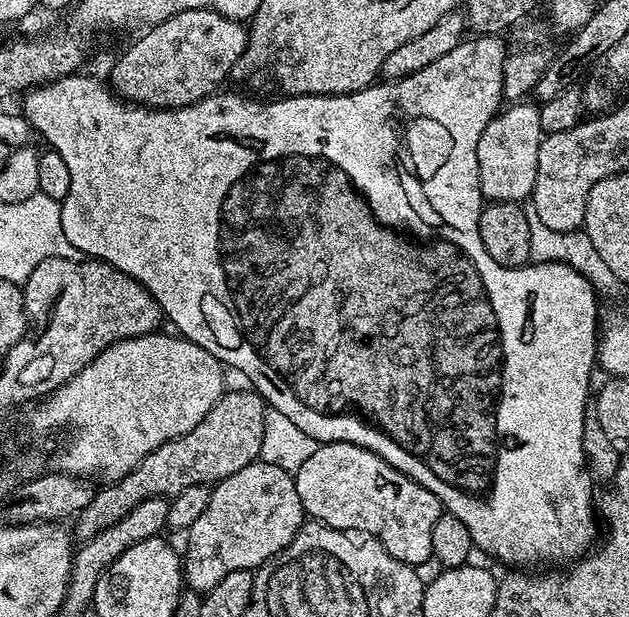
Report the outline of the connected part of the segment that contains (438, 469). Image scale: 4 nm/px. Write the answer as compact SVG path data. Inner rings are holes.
M477 34L477 35L474 35L474 36L473 36L473 37L472 37L472 38L466 38L466 39L464 39L464 40L462 40L462 41L461 41L461 44L460 44L460 45L459 45L459 46L455 46L455 50L451 50L451 54L443 54L443 58L439 58L439 59L438 59L438 60L436 60L436 62L431 62L431 66L423 66L423 70L415 70L415 74L411 74L411 75L410 75L410 76L405 76L405 77L403 77L403 79L402 79L402 80L387 80L387 81L384 81L384 82L374 82L374 83L372 83L372 84L370 84L370 85L369 85L369 87L368 87L368 88L364 88L364 89L363 89L363 90L359 90L359 91L358 91L358 92L352 92L352 93L351 93L351 94L339 94L339 95L338 95L338 96L281 96L281 97L280 97L280 98L273 98L273 99L270 99L270 100L273 100L273 101L271 101L271 102L270 102L270 104L264 104L264 102L263 102L263 101L261 101L261 100L264 100L264 99L261 99L261 98L254 98L254 97L253 97L253 96L252 96L252 95L249 95L249 94L244 94L244 95L245 95L245 96L240 96L240 94L239 94L239 93L237 93L237 92L225 92L225 91L226 91L226 90L218 90L218 91L216 91L216 92L214 92L214 93L213 93L213 95L211 95L211 96L208 96L208 97L207 97L207 98L203 98L203 99L202 99L202 100L200 100L200 101L199 101L199 102L195 102L195 103L194 103L194 104L192 104L192 105L191 105L191 106L183 106L183 107L182 107L182 108L142 108L142 107L140 107L140 106L134 106L134 105L132 105L132 104L130 104L130 103L129 103L129 101L127 101L127 100L123 100L123 99L120 99L120 98L118 98L118 97L117 97L117 96L116 96L116 95L115 95L115 93L114 93L114 91L113 91L113 89L112 89L112 87L110 87L110 85L109 85L109 84L108 84L108 83L106 83L106 81L105 81L105 80L104 80L104 79L101 79L101 80L102 80L102 81L101 81L101 80L96 80L96 78L95 78L95 77L93 77L93 76L81 76L81 75L82 75L82 74L74 74L74 75L72 75L72 76L64 76L64 77L63 77L63 78L59 78L59 79L58 79L58 80L52 80L52 81L51 81L51 83L49 83L49 84L42 84L42 85L40 85L40 86L38 86L38 87L36 87L36 88L30 88L30 89L28 89L28 91L26 91L26 92L25 92L25 93L24 93L24 96L23 96L23 99L25 99L25 109L23 109L23 115L24 115L24 117L25 117L25 118L26 118L26 120L27 120L27 121L28 121L28 124L29 124L29 127L30 127L30 129L33 129L33 130L36 130L36 131L37 131L37 129L38 129L38 130L39 130L39 131L40 131L40 132L41 132L41 133L42 133L42 134L43 134L43 135L44 135L44 136L45 136L45 137L46 137L46 138L47 138L47 140L48 140L48 142L49 142L49 143L50 143L50 144L48 144L48 145L49 145L49 146L50 146L50 147L51 147L51 148L52 148L52 151L54 151L54 152L58 152L58 154L60 154L60 155L61 155L61 157L62 157L62 158L63 158L63 162L67 162L67 170L71 170L71 190L67 190L67 198L66 198L66 199L65 199L65 200L62 200L62 201L61 201L61 221L62 221L62 222L63 222L63 234L67 234L67 240L68 240L68 241L69 241L69 242L71 242L71 246L75 246L75 247L76 247L76 248L78 248L78 250L80 250L80 252L82 252L82 254L84 254L84 255L85 255L85 256L86 256L86 257L89 257L89 258L96 258L96 259L99 259L99 260L103 260L103 261L105 261L105 262L107 262L107 263L108 263L108 264L110 264L110 265L111 265L111 266L115 266L115 268L116 268L116 269L117 269L117 270L119 270L119 271L120 271L120 272L122 272L122 273L123 273L123 274L127 274L127 275L128 275L128 276L130 276L130 277L131 277L131 278L135 278L135 279L136 279L136 280L137 280L137 281L138 281L138 282L140 282L140 284L142 284L142 286L144 286L144 287L145 287L145 288L146 288L146 290L147 290L147 291L148 291L148 292L150 292L150 293L151 293L151 295L153 295L153 297L154 297L154 298L155 298L155 300L156 300L156 301L157 301L157 302L159 302L159 306L160 306L160 307L161 307L161 311L162 311L162 313L163 313L163 316L164 316L164 319L165 319L165 320L166 320L166 321L168 321L168 323L169 323L169 320L170 320L170 322L171 322L171 323L173 323L173 324L174 324L174 326L175 326L175 327L177 327L177 328L174 328L174 329L176 329L176 331L177 331L177 332L178 332L178 333L180 333L180 335L182 335L182 336L184 336L184 337L185 337L185 339L187 339L187 340L190 340L190 341L191 341L191 342L195 342L195 343L196 343L196 344L198 344L198 345L199 345L199 346L203 346L203 350L207 350L207 351L208 351L208 352L209 352L209 353L211 353L211 354L212 354L212 356L213 356L213 357L214 357L214 358L215 358L215 359L217 359L217 360L220 360L220 361L221 361L221 363L222 363L222 365L225 365L225 366L228 366L228 367L229 367L229 368L230 368L230 369L232 369L232 368L231 368L231 367L233 367L233 368L234 368L234 370L235 370L235 371L237 371L237 372L242 372L242 374L243 374L243 375L245 375L245 376L246 376L246 378L247 378L247 379L249 379L249 380L250 380L250 382L251 382L251 383L253 383L253 384L250 384L250 385L252 385L252 387L253 387L253 388L254 388L254 389L255 389L255 390L256 390L256 391L257 391L257 393L258 393L258 394L260 394L260 395L261 395L261 397L262 397L262 398L264 398L264 400L265 400L265 403L266 403L266 405L268 405L268 407L270 407L270 408L274 408L274 409L275 409L275 410L279 410L279 414L283 414L283 415L284 415L284 416L285 416L285 417L286 417L286 418L291 418L291 422L295 422L295 426L299 426L299 430L303 430L303 434L311 434L311 438L315 438L315 439L316 439L316 440L318 440L318 442L332 442L332 441L334 441L334 440L338 440L338 441L339 441L339 442L347 442L347 443L348 443L348 444L354 444L354 445L355 445L355 446L363 446L363 447L364 447L364 448L366 448L366 449L367 449L367 450L371 450L371 451L372 451L372 452L374 452L374 453L375 453L375 454L379 454L379 458L383 458L383 459L384 459L384 460L386 460L386 462L387 462L387 463L389 463L389 464L390 464L390 465L391 465L391 466L395 466L395 470L399 470L399 471L400 471L400 472L402 472L402 473L403 473L403 474L407 474L407 478L411 478L411 479L412 479L412 480L414 480L414 481L415 481L415 482L419 482L419 486L423 486L423 487L424 487L424 488L426 488L426 489L427 489L427 490L431 490L431 494L435 494L435 498L439 498L439 502L440 502L440 503L441 503L441 507L442 507L442 509L444 509L444 511L445 511L445 512L446 512L446 513L449 513L449 514L451 514L451 515L454 515L454 516L455 516L455 518L459 518L459 520L460 520L460 521L462 521L462 522L463 522L463 523L464 523L464 525L465 525L465 526L467 526L467 529L469 529L469 530L470 530L470 534L471 534L471 538L472 538L472 539L473 539L473 546L474 546L474 547L475 547L475 548L482 548L482 549L483 549L483 550L484 550L484 551L485 551L485 553L486 553L486 554L487 554L487 555L489 555L489 556L491 556L491 557L493 557L493 559L494 559L494 561L497 561L497 562L500 562L500 563L501 563L501 560L502 560L502 562L503 562L503 563L505 563L505 564L509 564L509 565L505 565L505 566L533 566L533 565L529 565L529 564L553 564L553 565L549 565L549 566L568 566L568 565L570 565L570 564L572 564L572 563L574 563L574 562L576 562L576 561L578 561L578 560L580 560L580 559L581 559L581 557L582 557L582 556L584 556L584 555L586 555L586 553L588 553L588 552L589 552L589 551L590 551L590 549L592 549L592 548L593 548L593 547L594 547L594 544L595 544L595 541L596 541L596 540L597 540L597 539L598 539L598 536L599 536L599 520L598 520L598 517L597 517L597 516L596 516L596 515L595 515L595 492L594 492L594 496L593 496L593 484L594 484L594 485L595 485L595 480L594 480L594 477L593 477L593 476L592 476L592 475L591 475L591 473L590 473L590 471L589 471L589 469L588 469L588 467L587 467L587 465L586 465L586 462L585 462L585 451L584 451L584 450L583 450L583 422L584 422L584 421L585 421L585 417L586 417L586 415L587 415L587 409L585 409L585 407L587 407L587 406L588 406L588 404L589 404L589 407L590 407L590 404L591 404L591 388L590 388L590 392L589 392L589 379L591 379L591 378L592 378L592 376L593 376L593 368L594 368L594 372L595 372L595 365L596 365L596 364L597 364L597 342L598 342L598 339L599 339L599 316L598 316L598 320L597 320L597 299L599 299L599 296L598 296L598 293L597 293L597 292L596 292L596 291L595 291L595 289L593 289L593 287L592 287L592 286L591 286L591 282L587 282L587 278L583 278L583 274L579 274L579 273L578 273L578 272L576 272L576 271L575 271L575 270L574 270L574 268L572 268L572 267L571 267L571 266L567 266L567 265L566 265L566 264L556 264L556 263L555 263L555 262L547 262L547 263L546 263L546 264L538 264L538 263L536 263L536 262L528 262L528 263L526 263L526 264L524 264L524 265L522 265L522 267L521 267L521 268L508 268L508 267L507 267L507 266L501 266L501 265L499 265L499 264L498 264L498 263L497 263L497 262L495 262L495 259L494 259L494 258L491 258L491 254L489 254L489 253L488 253L488 251L487 251L487 250L485 250L485 249L484 249L484 246L483 246L483 240L482 240L482 238L480 238L480 230L479 230L479 220L480 220L480 214L481 214L481 210L482 210L482 207L483 207L483 197L482 197L482 195L481 195L481 187L480 187L480 186L479 186L479 158L478 158L478 157L477 157L477 151L478 151L478 150L479 150L479 138L483 138L483 130L487 130L487 126L488 126L488 125L489 125L489 123L490 123L490 122L492 122L492 120L493 120L493 118L494 118L494 116L496 116L496 115L497 115L497 113L498 113L498 112L500 112L500 111L502 111L502 108L503 108L503 72L504 72L504 70L505 70L505 59L506 59L506 57L507 57L507 50L505 50L505 44L504 44L504 42L503 42L503 41L501 41L501 40L504 40L504 39L502 39L502 37L501 37L501 36L500 36L500 35L497 35L497 34Z

